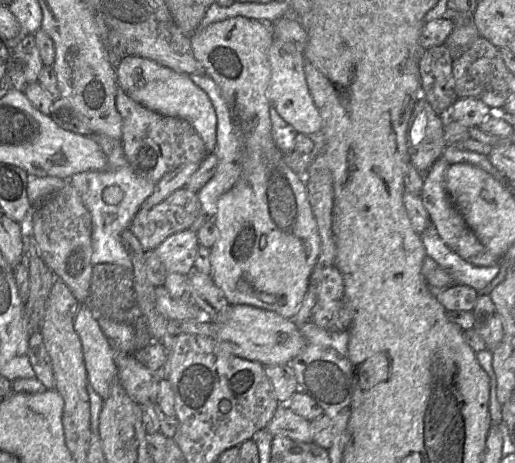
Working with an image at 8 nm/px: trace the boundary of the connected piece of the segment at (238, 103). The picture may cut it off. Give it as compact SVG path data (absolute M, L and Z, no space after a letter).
M242 16L228 18L197 29L190 36L190 41L195 58L204 67L206 75L218 86L231 118L243 136L240 178L217 203L214 220L218 239L211 247L210 276L224 293L229 305L250 305L293 320L305 296L309 276L318 260L321 239L305 181L286 164L283 153L272 137L271 103L267 97L271 78L268 51L272 42L272 27L269 23L270 21Z

